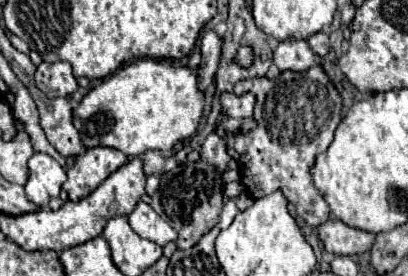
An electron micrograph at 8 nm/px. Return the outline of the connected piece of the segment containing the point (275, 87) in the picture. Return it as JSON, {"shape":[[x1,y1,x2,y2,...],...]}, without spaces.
{"shape":[[320,64,308,72,282,72,280,78,248,78,234,86,234,94,252,92,256,96,256,128,224,136,228,148,240,154,240,182,250,198,262,198,280,190,294,206,296,214,310,226,328,220,330,208,318,194,310,178,310,164,334,140,334,130,342,122,342,96]]}

